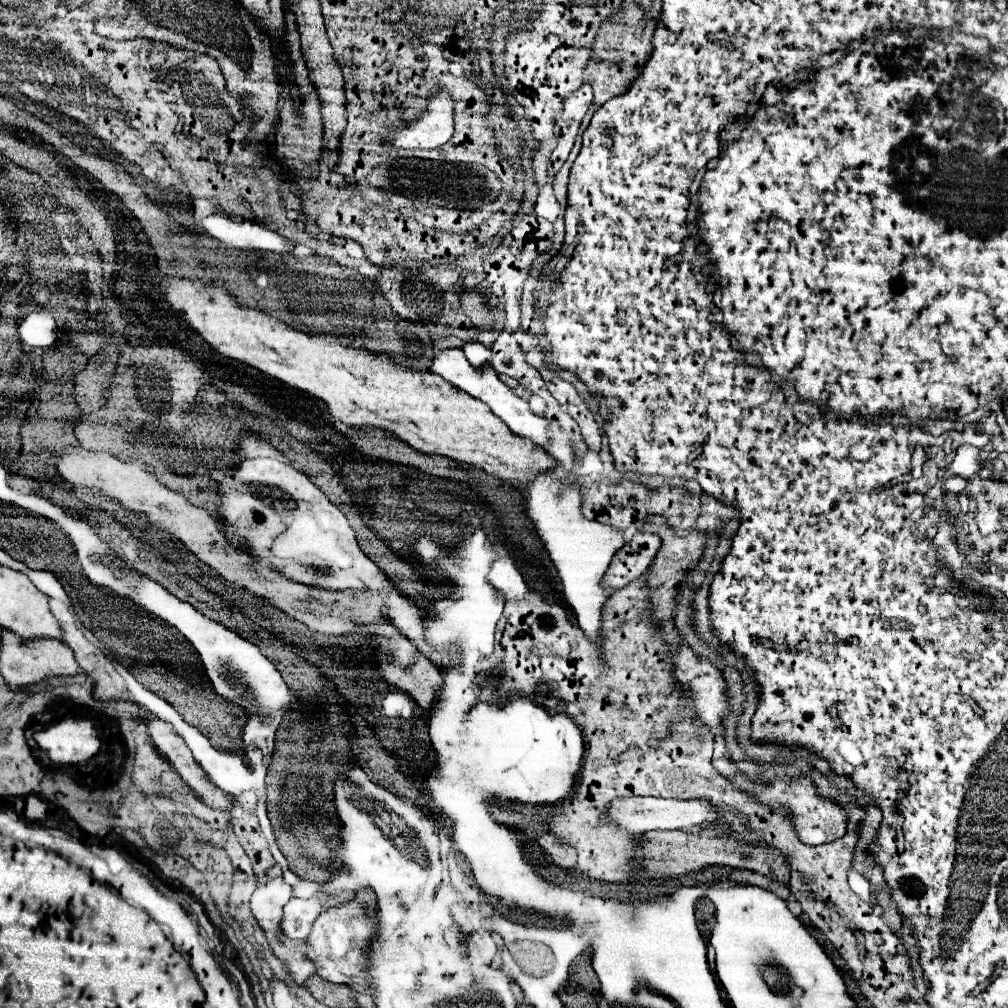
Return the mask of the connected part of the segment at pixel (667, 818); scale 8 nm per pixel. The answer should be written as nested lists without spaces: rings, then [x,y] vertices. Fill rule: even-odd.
[[[626,798],[614,800],[608,808],[608,814],[614,822],[630,832],[648,832],[648,830],[690,830],[700,824],[708,824],[716,820],[718,806],[714,806],[706,798],[692,798],[692,800],[666,800],[666,798]]]

